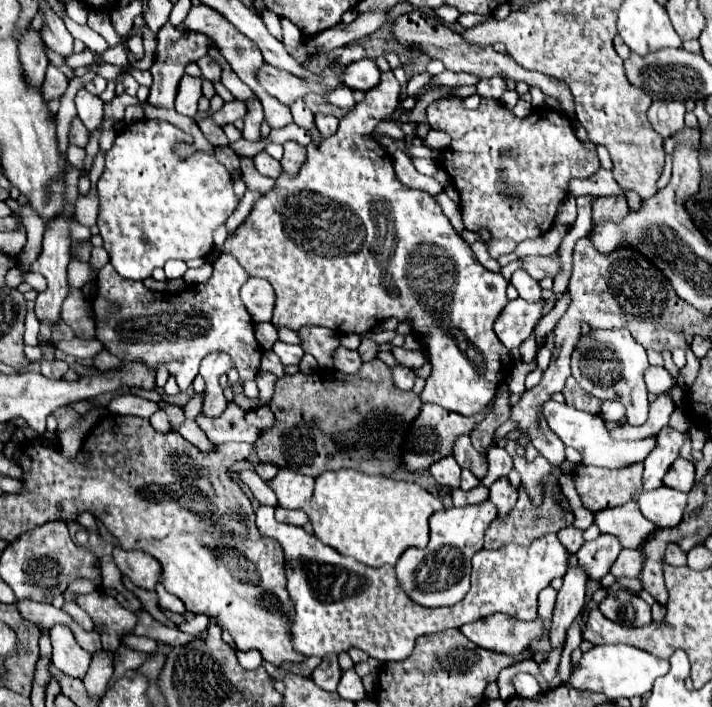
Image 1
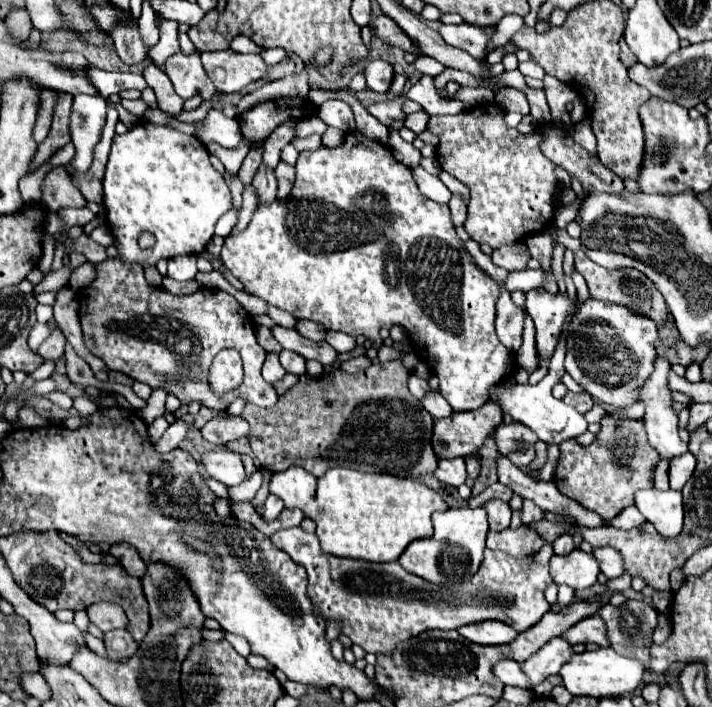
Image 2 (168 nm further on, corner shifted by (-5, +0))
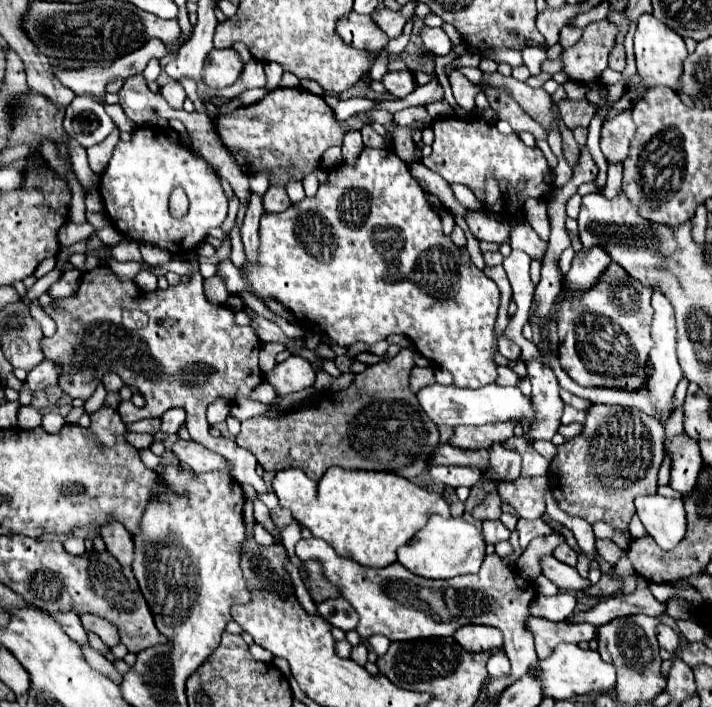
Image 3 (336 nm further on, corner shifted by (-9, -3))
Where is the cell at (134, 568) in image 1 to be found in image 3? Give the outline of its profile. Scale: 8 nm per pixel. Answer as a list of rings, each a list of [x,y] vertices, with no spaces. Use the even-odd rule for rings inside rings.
[[[108,520],[104,526],[100,526],[100,536],[106,542],[106,550],[110,550],[120,564],[124,566],[132,564],[134,556],[132,536],[118,520]]]

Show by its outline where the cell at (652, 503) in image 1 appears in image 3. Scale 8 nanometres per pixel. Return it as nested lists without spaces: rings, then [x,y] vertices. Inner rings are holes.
[[[640,496],[636,498],[636,514],[660,548],[672,550],[684,538],[686,512],[680,498]]]

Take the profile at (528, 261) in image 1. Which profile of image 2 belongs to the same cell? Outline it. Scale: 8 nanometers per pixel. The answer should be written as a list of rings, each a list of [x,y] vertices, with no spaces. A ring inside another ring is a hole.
[[[514,243],[494,249],[492,253],[492,263],[506,269],[506,271],[524,271],[528,261],[532,259],[526,243]]]

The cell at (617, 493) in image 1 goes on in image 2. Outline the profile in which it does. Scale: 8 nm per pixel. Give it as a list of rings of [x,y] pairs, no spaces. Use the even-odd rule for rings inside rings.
[[[610,417],[600,421],[602,429],[598,439],[590,447],[580,447],[576,441],[564,441],[560,445],[560,463],[556,469],[556,485],[560,491],[576,499],[586,509],[596,511],[604,519],[616,517],[624,507],[634,505],[634,493],[654,485],[656,453],[646,439],[642,421],[620,421],[614,423]]]

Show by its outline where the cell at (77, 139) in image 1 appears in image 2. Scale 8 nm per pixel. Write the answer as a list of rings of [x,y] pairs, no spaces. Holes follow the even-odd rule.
[[[60,93],[60,99],[54,107],[52,129],[50,129],[48,137],[38,145],[38,151],[32,157],[28,175],[34,173],[40,165],[44,165],[52,157],[54,149],[60,149],[72,141],[72,137],[70,137],[70,113],[72,113],[72,95]]]

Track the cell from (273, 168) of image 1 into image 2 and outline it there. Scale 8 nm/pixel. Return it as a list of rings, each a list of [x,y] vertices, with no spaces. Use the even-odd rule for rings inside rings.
[[[262,163],[262,165],[258,167],[252,183],[256,185],[256,191],[260,193],[260,203],[262,203],[262,201],[274,201],[274,199],[276,199],[278,181],[276,181],[274,169],[270,169],[270,167],[266,167],[266,165]]]

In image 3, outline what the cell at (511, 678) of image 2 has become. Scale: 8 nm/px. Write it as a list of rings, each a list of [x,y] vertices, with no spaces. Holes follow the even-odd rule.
[[[502,650],[494,652],[494,656],[490,656],[490,660],[488,660],[488,674],[492,678],[500,678],[508,672],[510,672],[510,660],[504,656]]]

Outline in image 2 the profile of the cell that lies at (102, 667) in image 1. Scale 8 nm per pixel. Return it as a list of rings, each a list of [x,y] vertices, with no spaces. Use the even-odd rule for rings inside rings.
[[[116,629],[108,631],[104,635],[104,645],[106,645],[106,657],[110,661],[124,661],[130,659],[138,651],[138,643],[126,629]]]

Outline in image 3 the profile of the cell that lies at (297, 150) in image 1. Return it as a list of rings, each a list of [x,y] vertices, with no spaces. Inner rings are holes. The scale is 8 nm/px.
[[[268,188],[262,200],[264,200],[264,212],[266,214],[284,212],[290,206],[290,200],[286,196],[286,188]]]

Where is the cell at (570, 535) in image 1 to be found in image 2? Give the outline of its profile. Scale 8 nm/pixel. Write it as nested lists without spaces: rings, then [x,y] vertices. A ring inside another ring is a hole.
[[[564,535],[564,537],[558,537],[554,541],[554,553],[556,555],[566,555],[574,549],[574,539],[570,535]]]

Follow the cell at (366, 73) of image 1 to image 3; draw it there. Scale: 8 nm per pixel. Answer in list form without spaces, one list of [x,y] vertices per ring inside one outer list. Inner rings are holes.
[[[400,70],[400,72],[386,72],[382,78],[386,90],[396,96],[396,98],[404,98],[408,96],[414,88],[416,88],[416,80],[414,80],[414,72],[412,70]]]

